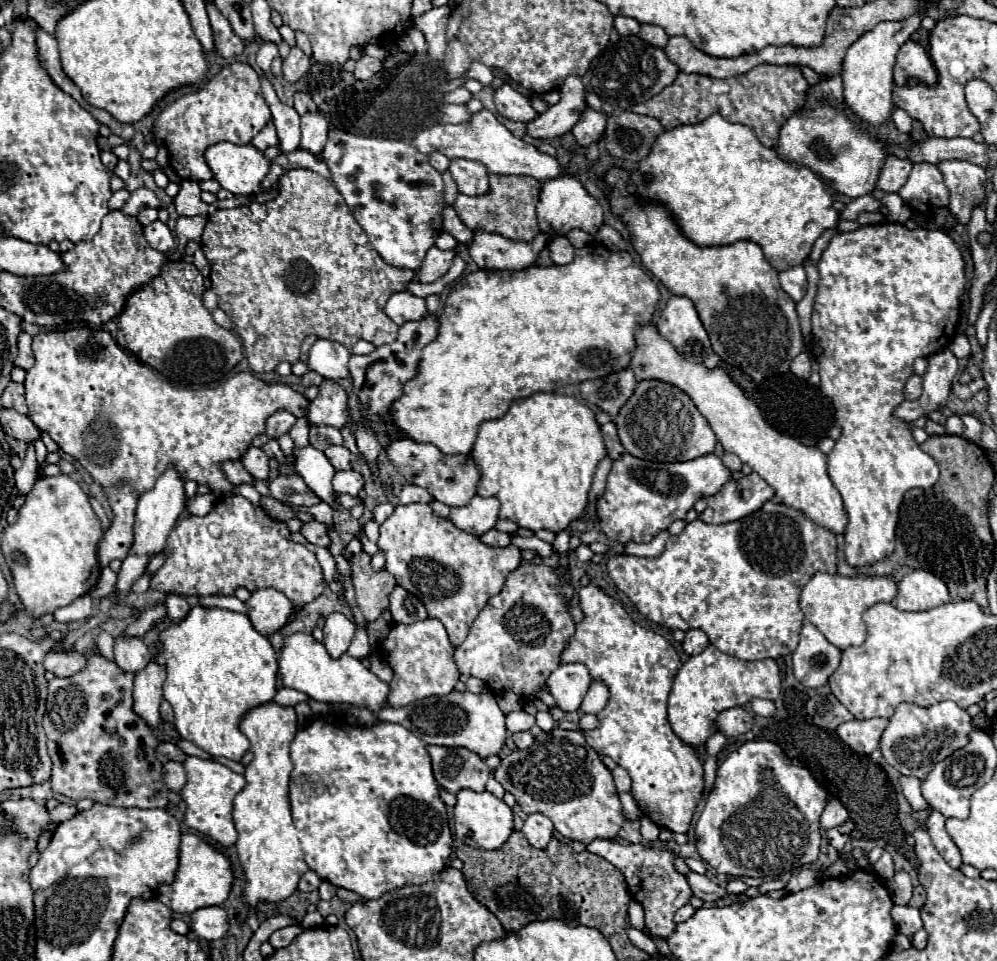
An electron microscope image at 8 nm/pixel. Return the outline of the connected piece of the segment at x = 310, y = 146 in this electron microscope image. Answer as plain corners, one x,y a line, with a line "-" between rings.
305,112
301,116
301,148
319,158
327,142
327,130
329,126
321,112

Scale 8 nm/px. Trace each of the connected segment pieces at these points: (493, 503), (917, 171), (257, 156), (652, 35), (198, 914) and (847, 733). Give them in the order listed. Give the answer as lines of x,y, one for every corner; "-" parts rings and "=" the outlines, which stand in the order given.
473,496
471,502
463,508
451,508
449,520
459,528
473,536
483,536
485,532
493,530
499,520
499,500
=
913,164
909,180
899,190
899,196
917,212
931,216
939,208
949,204
949,192
943,184
943,176
935,164
=
219,142
205,150
205,162
209,164
213,178
231,194
255,194
259,182
269,172
271,162
251,144
237,146
231,142
=
641,24
639,38
645,40
647,44
651,44
651,46
657,46
657,48
665,48
665,44
669,40
665,30
661,26
655,26
655,24
=
219,906
199,908
191,914
191,928
203,940
209,940
209,942
219,940
229,930
227,914
=
871,718
871,720
851,720
837,728
839,738
857,754
871,754
879,748
879,740
883,730
887,728
887,718

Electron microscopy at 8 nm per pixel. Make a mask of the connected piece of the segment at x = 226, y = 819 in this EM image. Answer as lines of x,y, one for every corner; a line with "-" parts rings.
187,756
183,766
187,772
187,782
181,790
181,796
187,804
185,824
197,832
221,842
223,846
233,846
237,840
237,830
233,824
233,798
247,784
245,776
229,770
227,766
223,766
215,760
203,760
197,756

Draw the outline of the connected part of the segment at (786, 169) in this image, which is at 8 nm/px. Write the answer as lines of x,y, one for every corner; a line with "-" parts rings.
711,114
693,126
679,126
663,132
663,136
655,140
647,160
639,162
627,190
641,200
663,202
677,218
683,234
699,246
723,246
737,240
757,242
775,270
803,264
815,240
839,222
833,196
821,176
807,166
783,160
775,148
763,146
751,128
733,124
719,114

